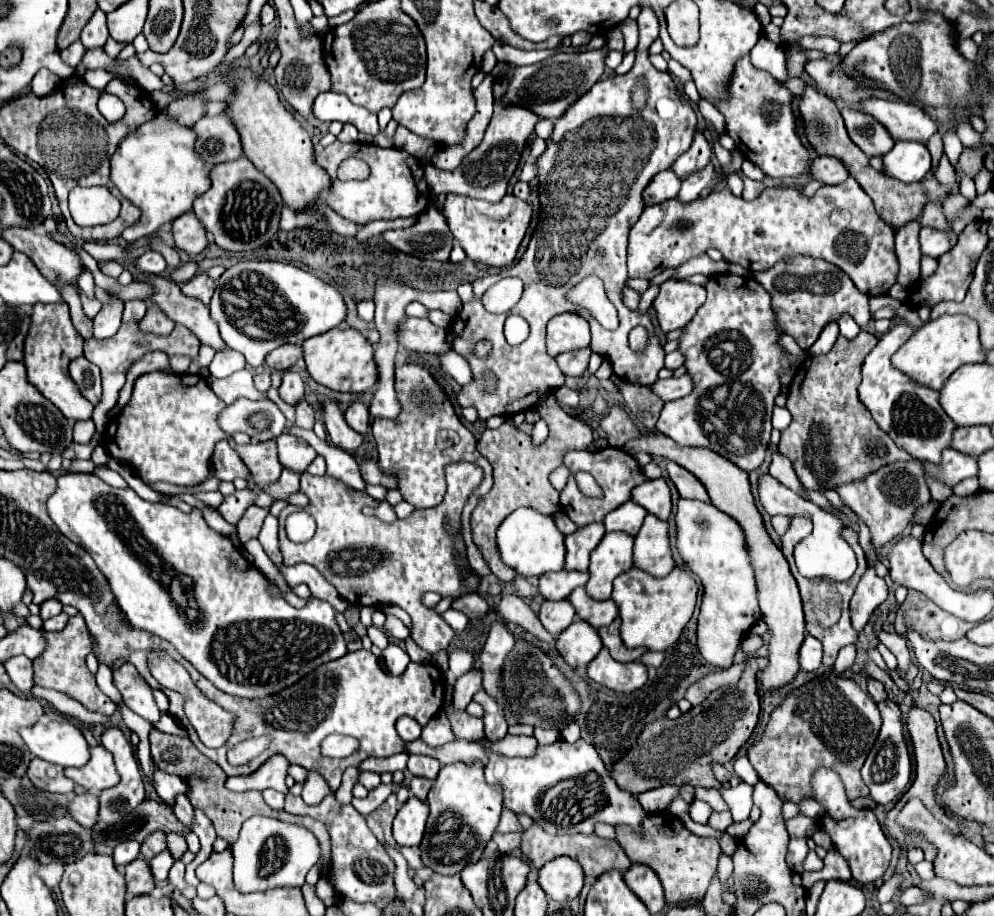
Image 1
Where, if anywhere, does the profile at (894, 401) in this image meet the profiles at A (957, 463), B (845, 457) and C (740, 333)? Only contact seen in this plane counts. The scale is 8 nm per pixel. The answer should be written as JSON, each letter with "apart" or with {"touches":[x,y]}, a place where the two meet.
{"A":{"touches":[941,458]},"B":{"touches":[871,412]},"C":"apart"}

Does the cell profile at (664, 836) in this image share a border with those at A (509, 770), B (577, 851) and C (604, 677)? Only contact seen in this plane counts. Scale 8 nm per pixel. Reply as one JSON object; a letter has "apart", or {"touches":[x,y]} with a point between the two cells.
{"A":{"touches":[631,826]},"B":{"touches":[623,851]},"C":"apart"}

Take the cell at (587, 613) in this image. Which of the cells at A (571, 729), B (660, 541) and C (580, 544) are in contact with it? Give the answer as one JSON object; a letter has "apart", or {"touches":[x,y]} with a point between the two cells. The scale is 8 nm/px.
{"A":"apart","B":"apart","C":"apart"}

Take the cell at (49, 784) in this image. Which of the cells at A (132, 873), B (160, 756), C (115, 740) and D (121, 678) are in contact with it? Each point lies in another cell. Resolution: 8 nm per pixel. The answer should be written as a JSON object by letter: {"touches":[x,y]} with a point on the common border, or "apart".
{"A":"apart","B":"apart","C":"apart","D":"apart"}

